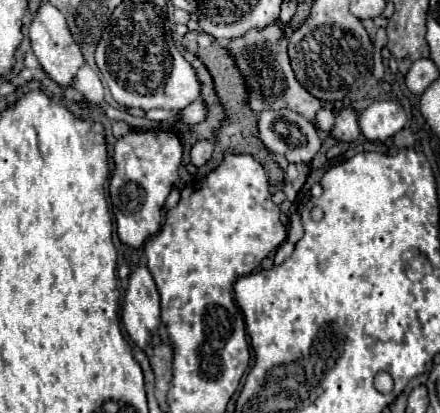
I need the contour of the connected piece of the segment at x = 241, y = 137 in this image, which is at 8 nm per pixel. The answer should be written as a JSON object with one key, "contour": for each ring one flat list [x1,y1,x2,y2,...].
{"contour":[[189,31,183,37,183,47,187,51,195,53,205,63,205,67,211,71,213,81,215,81,217,95,221,99,221,105,225,107,227,117,221,123,221,129,217,133,217,147,221,147,223,153,247,153,247,155,253,155,265,167,267,177,269,177,269,183,273,183,273,185,283,183,283,171,281,171,281,167,273,161,273,157,269,155,267,147,261,143,261,139,257,135,257,115,249,107,249,91,245,87,245,79,241,75,241,71,235,65,235,57,231,55,231,51,225,45,217,43,215,39,211,39,209,35,203,35,199,31]]}

